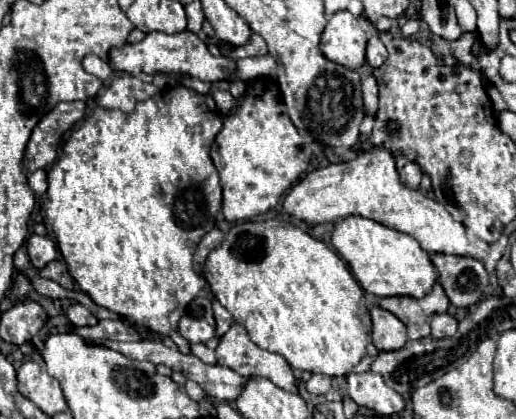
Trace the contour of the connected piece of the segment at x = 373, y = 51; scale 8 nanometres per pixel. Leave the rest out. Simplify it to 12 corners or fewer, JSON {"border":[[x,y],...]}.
{"border":[[377,35],[367,39],[365,59],[371,67],[381,67],[387,51]]}

